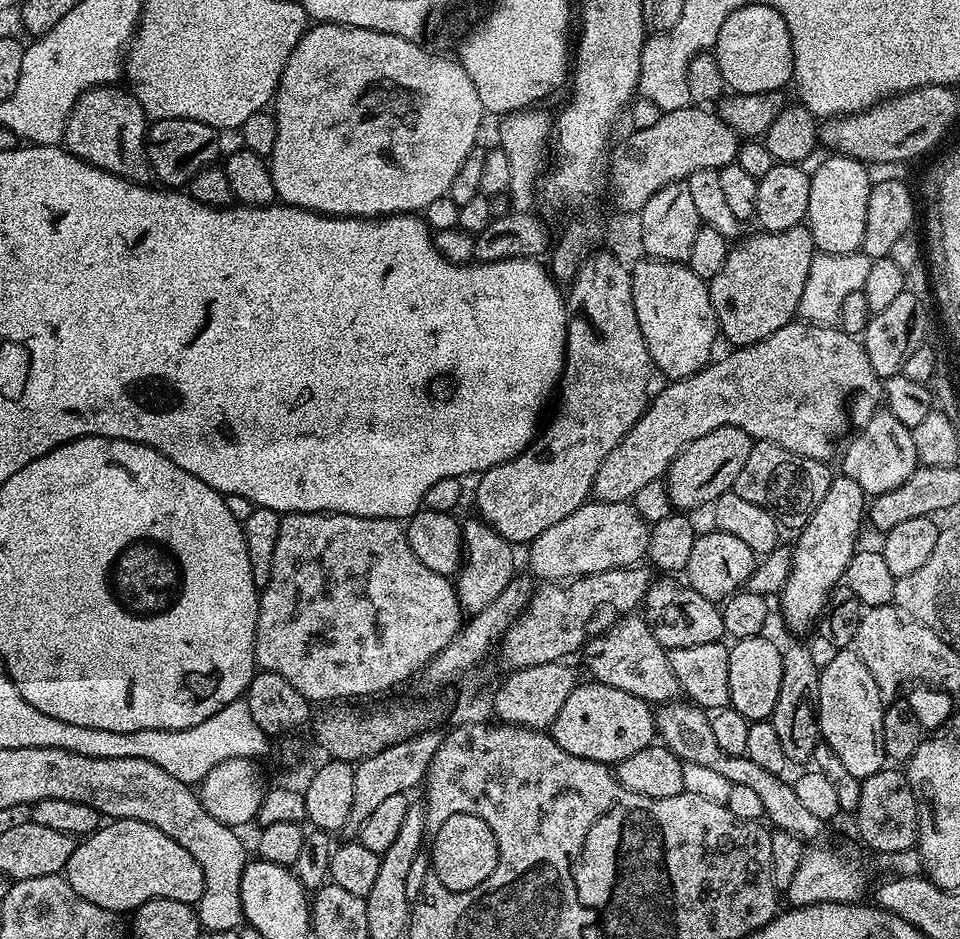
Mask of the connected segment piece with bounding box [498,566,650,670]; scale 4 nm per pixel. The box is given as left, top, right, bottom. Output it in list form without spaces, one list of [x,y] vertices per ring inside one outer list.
[[[644,566],[615,568],[605,572],[595,572],[589,576],[577,576],[576,579],[567,582],[541,583],[533,591],[532,599],[528,601],[528,607],[509,626],[506,634],[500,637],[498,656],[500,652],[500,660],[505,664],[505,669],[515,670],[543,664],[555,664],[567,661],[569,659],[567,656],[572,656],[575,652],[577,655],[593,635],[592,627],[595,624],[595,631],[602,634],[624,617],[633,615],[643,605],[644,595],[648,593],[650,583],[647,571],[649,572],[649,569]]]

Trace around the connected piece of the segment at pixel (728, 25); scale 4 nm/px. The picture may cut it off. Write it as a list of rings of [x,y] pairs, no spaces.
[[[749,2],[719,28],[714,55],[725,87],[737,95],[781,91],[793,81],[793,46],[785,18],[774,7]]]

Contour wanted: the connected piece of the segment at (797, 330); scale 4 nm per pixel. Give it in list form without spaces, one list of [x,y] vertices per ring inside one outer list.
[[[793,322],[782,326],[782,330],[774,330],[774,334],[770,334],[770,338],[766,338],[762,342],[736,346],[731,351],[732,353],[729,356],[724,356],[721,360],[719,358],[713,359],[707,368],[704,368],[701,372],[695,372],[693,376],[687,376],[684,380],[673,380],[665,383],[665,388],[657,396],[655,393],[651,397],[650,403],[640,416],[639,422],[624,435],[622,442],[618,442],[618,446],[614,446],[614,450],[610,450],[610,454],[606,454],[606,462],[602,462],[602,466],[598,466],[598,474],[592,483],[592,496],[597,501],[631,501],[638,494],[638,490],[642,490],[642,486],[661,479],[667,473],[668,467],[674,462],[674,458],[678,458],[678,454],[686,446],[690,446],[690,442],[694,442],[698,438],[702,438],[706,434],[710,434],[727,424],[734,426],[738,430],[746,430],[746,434],[752,437],[753,441],[759,442],[765,440],[771,444],[777,444],[794,454],[798,454],[802,458],[823,460],[825,462],[831,461],[831,456],[836,452],[836,439],[848,428],[848,412],[844,409],[848,404],[848,395],[851,392],[868,392],[876,383],[878,384],[876,371],[874,370],[874,366],[870,364],[870,358],[866,354],[863,343],[855,335],[844,332],[839,326]]]

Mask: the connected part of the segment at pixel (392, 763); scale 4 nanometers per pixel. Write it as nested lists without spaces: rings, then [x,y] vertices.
[[[429,730],[410,738],[406,742],[398,742],[370,758],[359,761],[355,765],[354,774],[354,803],[350,806],[350,818],[346,818],[342,832],[345,837],[356,838],[360,835],[362,822],[370,818],[370,813],[376,809],[384,799],[393,794],[411,793],[411,788],[421,787],[422,781],[427,777],[428,767],[438,750],[441,733]]]

